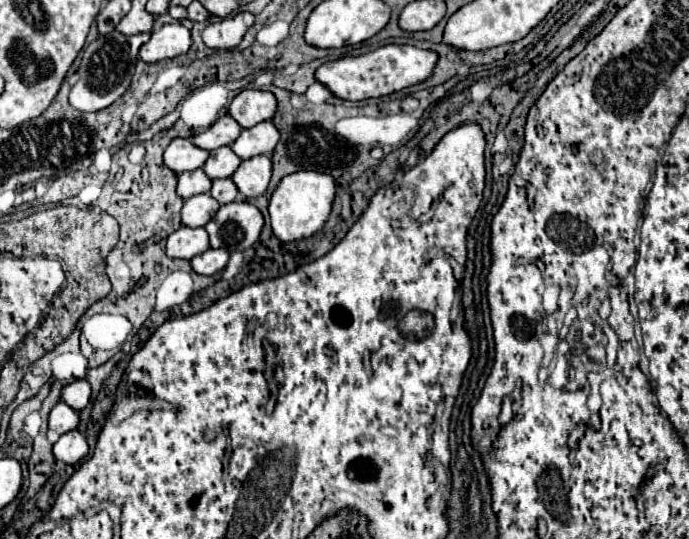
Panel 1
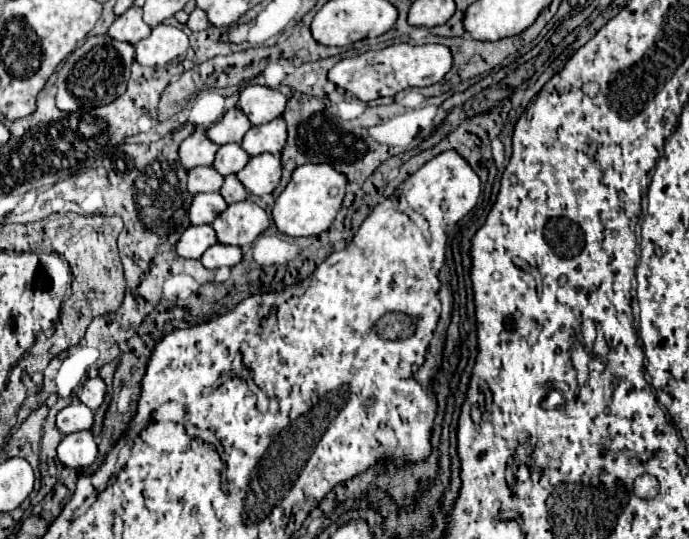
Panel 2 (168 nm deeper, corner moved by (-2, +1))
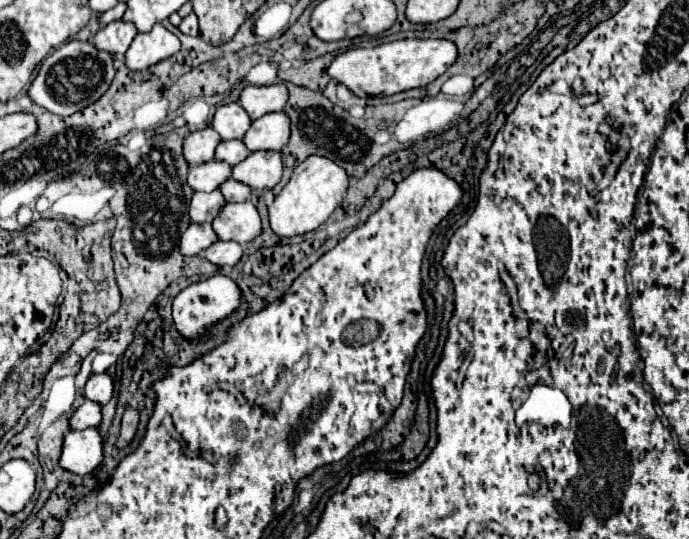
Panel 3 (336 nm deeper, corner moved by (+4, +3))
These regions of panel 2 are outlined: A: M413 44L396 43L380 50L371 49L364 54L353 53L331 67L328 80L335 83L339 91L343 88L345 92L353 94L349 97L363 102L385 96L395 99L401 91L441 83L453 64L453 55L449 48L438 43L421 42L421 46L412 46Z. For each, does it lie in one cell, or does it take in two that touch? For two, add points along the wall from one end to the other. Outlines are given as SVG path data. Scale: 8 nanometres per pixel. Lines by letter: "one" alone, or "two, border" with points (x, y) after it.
A: one

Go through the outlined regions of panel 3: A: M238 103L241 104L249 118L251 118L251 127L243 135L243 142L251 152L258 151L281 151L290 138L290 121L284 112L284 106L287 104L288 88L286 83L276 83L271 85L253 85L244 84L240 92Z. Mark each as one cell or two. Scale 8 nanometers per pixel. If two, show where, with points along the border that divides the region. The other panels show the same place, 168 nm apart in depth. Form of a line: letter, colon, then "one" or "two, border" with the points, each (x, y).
A: two, border (283, 111), (265, 113), (257, 119), (251, 120)

